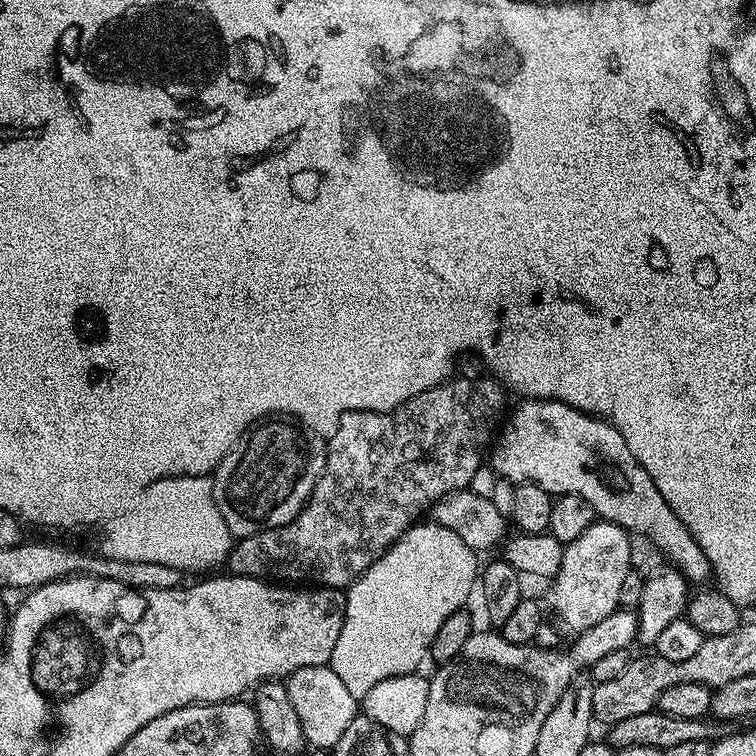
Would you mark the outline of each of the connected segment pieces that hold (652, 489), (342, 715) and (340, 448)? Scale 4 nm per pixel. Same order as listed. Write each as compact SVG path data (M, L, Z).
M525 399L512 412L508 425L500 432L500 441L491 449L492 468L499 479L509 480L511 484L537 484L542 490L549 492L553 497L566 494L578 494L578 498L586 498L590 506L594 506L597 517L609 524L627 530L629 533L646 536L659 546L660 551L676 568L679 569L689 582L695 580L712 580L714 573L706 554L702 554L702 546L694 542L690 530L670 510L670 502L658 494L658 486L654 486L654 478L646 474L646 470L634 458L630 446L626 446L626 438L609 424L601 420L599 416L590 416L587 412L580 412L557 400L533 400Z
M328 664L302 666L297 672L287 677L290 702L294 702L294 710L298 710L298 722L302 722L305 741L312 748L336 747L338 738L346 734L346 726L358 714L358 700L346 690L346 685Z
M484 376L473 380L449 379L410 398L393 412L342 414L335 434L327 441L327 472L317 482L308 504L285 525L241 539L228 553L227 567L232 567L240 578L307 582L312 586L347 589L375 560L389 552L423 517L420 516L423 512L425 515L451 492L465 491L471 485L468 483L480 468L480 451L489 447L488 423L498 419L504 408L505 389L500 381Z

